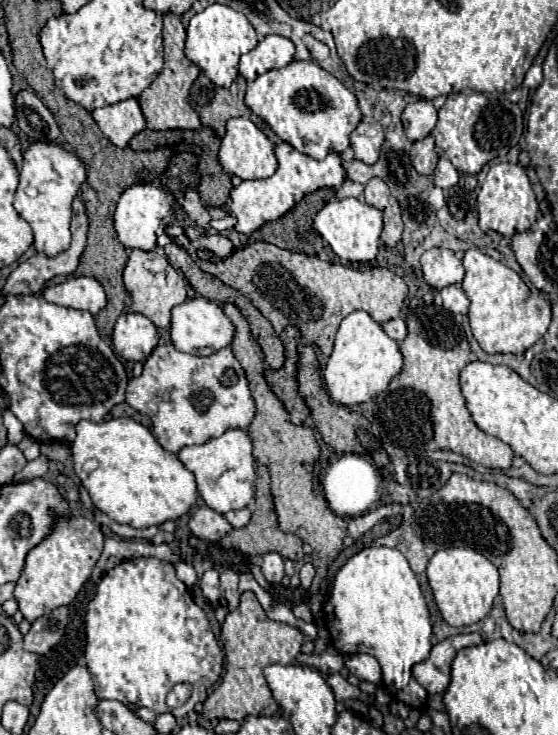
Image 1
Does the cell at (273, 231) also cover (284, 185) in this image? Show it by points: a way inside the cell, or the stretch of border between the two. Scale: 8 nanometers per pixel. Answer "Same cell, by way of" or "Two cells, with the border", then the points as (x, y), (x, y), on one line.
Two cells, with the border (249, 239), (264, 224), (284, 216), (286, 212), (289, 212), (295, 205), (298, 205), (298, 202), (301, 202), (304, 196), (322, 188), (335, 189)

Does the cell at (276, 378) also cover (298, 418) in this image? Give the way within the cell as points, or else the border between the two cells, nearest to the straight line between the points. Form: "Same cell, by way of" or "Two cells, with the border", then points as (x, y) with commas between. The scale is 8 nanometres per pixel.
Same cell, by way of (290, 396)

